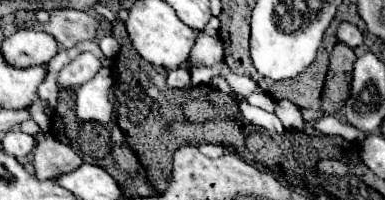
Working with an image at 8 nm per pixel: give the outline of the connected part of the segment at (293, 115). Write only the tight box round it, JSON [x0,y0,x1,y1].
[275,99,305,131]

